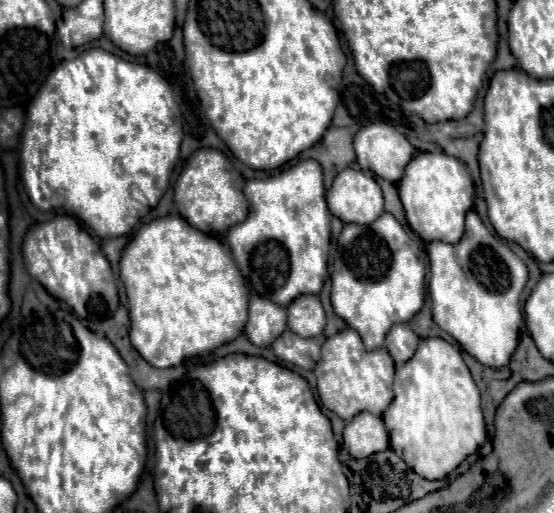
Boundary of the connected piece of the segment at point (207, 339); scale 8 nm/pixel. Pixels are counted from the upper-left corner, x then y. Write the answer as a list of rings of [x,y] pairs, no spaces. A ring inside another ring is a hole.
[[[164,216],[144,224],[128,242],[120,258],[120,280],[124,282],[130,304],[130,340],[138,354],[156,368],[170,368],[180,366],[184,358],[214,352],[218,346],[240,336],[248,318],[250,294],[244,276],[238,276],[236,286],[236,272],[238,268],[228,244],[192,228],[182,216]]]

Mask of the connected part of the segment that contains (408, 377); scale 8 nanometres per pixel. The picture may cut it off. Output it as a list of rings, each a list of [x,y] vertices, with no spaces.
[[[424,338],[414,358],[396,368],[394,402],[382,420],[390,434],[390,448],[426,480],[446,478],[460,462],[486,442],[480,392],[466,368],[460,346],[442,338]]]

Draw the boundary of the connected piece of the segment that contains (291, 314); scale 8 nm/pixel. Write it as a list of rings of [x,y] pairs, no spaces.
[[[300,296],[288,308],[288,328],[304,338],[322,334],[326,316],[318,296]]]

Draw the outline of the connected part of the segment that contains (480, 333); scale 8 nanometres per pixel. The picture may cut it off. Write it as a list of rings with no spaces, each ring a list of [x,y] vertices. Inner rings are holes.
[[[474,210],[466,216],[466,234],[458,244],[430,242],[430,284],[434,322],[480,364],[502,368],[510,362],[520,336],[520,294],[528,282],[526,264],[496,238]]]

